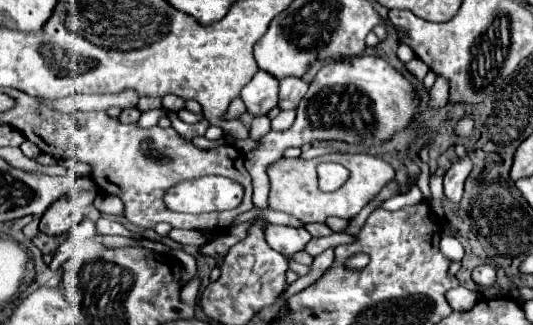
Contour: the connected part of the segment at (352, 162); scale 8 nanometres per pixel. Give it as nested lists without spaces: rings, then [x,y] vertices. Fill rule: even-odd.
[[[327,154],[313,160],[303,158],[279,158],[267,168],[271,178],[271,192],[269,192],[269,208],[287,212],[301,222],[323,222],[329,216],[339,218],[355,218],[365,204],[369,204],[383,186],[387,186],[395,178],[395,170],[379,156],[371,154]],[[321,162],[339,162],[349,170],[347,182],[337,188],[335,192],[321,192],[317,186],[317,164]]]

